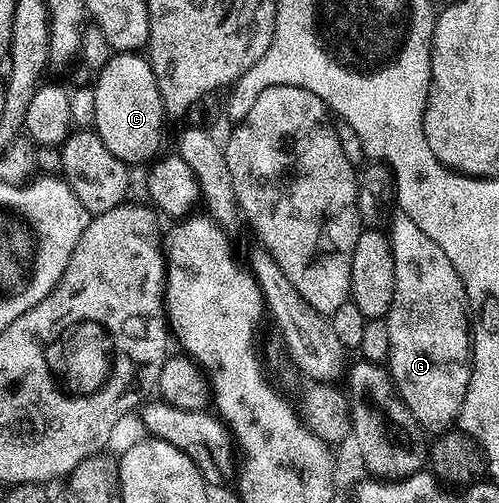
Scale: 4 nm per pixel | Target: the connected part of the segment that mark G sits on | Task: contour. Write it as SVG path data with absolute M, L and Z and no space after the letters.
M397 212L395 216L392 229L387 230L394 255L394 299L386 318L390 331L390 355L386 365L396 385L396 393L421 430L448 431L457 424L472 374L472 330L468 296L446 251L442 251L442 247L438 247L438 243L434 243L434 239L430 239L430 235L426 235L426 231L422 231L422 227L414 223L414 219L402 212Z

